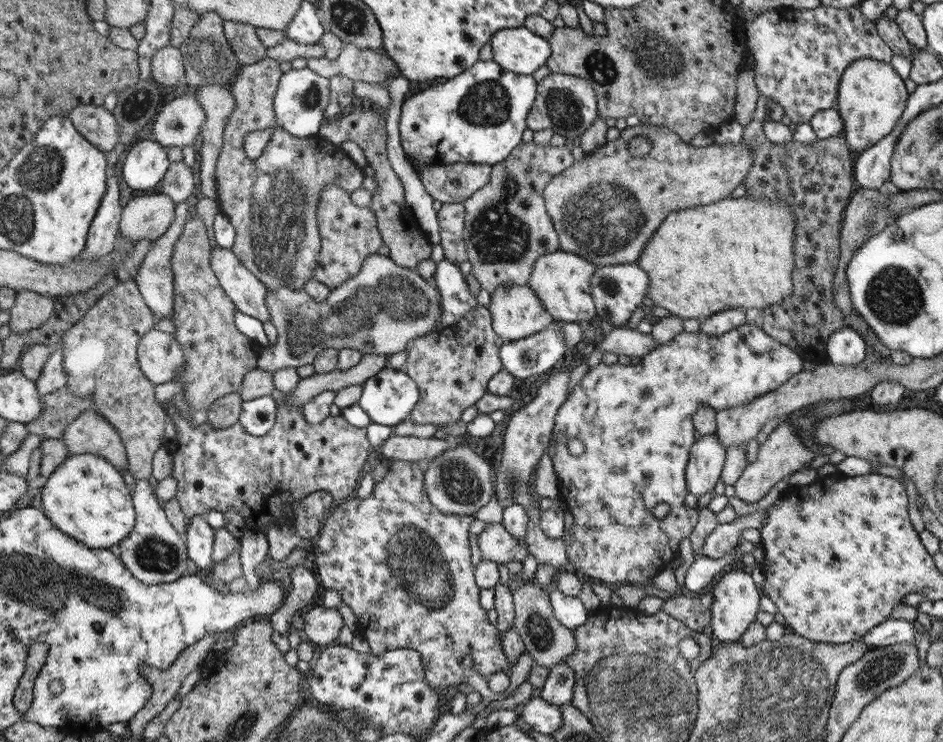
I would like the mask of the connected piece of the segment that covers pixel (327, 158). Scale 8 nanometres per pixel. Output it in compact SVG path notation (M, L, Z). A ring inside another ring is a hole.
M261 58L255 64L243 66L229 90L235 98L235 112L225 126L223 146L217 158L215 184L217 208L235 228L231 252L253 272L269 290L291 288L303 290L313 278L321 252L321 236L317 228L317 198L327 184L337 184L349 194L363 188L365 174L355 166L335 142L325 142L317 136L299 138L283 130L275 114L275 98L283 78L281 64L271 58ZM255 130L271 130L271 138L261 156L249 160L241 150L243 136Z

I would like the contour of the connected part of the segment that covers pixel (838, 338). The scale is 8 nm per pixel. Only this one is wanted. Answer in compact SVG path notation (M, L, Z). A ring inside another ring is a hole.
M849 326L831 334L827 342L825 362L833 364L859 364L865 358L865 342Z

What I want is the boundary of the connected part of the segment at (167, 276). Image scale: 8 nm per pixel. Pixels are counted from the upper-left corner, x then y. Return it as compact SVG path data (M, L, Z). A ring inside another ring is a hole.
M177 204L177 216L173 220L173 224L167 228L165 234L161 234L157 240L153 240L153 246L149 248L149 252L145 254L137 276L133 278L137 282L137 288L145 300L145 304L151 308L155 320L163 320L163 318L171 318L173 316L173 300L175 300L175 272L171 270L171 256L173 256L173 248L179 242L179 238L183 236L183 226L185 222L191 218L189 216L189 206L187 204Z

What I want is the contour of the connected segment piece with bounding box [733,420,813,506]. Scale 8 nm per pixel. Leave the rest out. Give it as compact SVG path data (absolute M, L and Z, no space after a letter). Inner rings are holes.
M781 420L781 424L765 438L763 444L757 444L757 456L751 464L745 466L745 472L741 474L741 480L737 480L733 484L735 488L735 496L745 502L747 506L757 504L763 496L767 496L769 488L775 486L779 480L793 476L795 472L803 470L805 464L809 464L813 460L813 454L801 446L801 438L797 438L789 426L787 420Z

